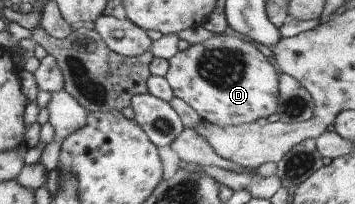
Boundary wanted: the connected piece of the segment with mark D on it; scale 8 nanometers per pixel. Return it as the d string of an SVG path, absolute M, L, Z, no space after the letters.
M218 33L201 43L189 46L169 60L171 67L166 78L172 86L176 96L189 104L208 123L214 123L223 127L237 127L251 125L260 118L272 116L279 112L280 98L280 78L279 70L270 64L270 60L262 54L262 50L246 42L238 36L228 36L228 34Z

